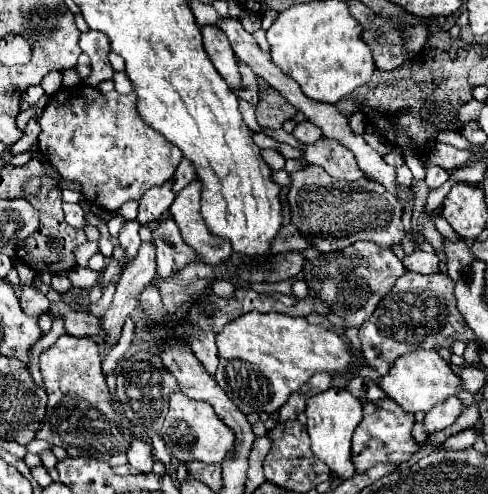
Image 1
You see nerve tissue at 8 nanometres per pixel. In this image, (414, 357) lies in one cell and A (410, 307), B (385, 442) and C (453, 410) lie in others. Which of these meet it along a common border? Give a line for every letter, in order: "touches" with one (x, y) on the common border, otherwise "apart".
A: touches (407, 352)
B: touches (400, 405)
C: touches (440, 403)

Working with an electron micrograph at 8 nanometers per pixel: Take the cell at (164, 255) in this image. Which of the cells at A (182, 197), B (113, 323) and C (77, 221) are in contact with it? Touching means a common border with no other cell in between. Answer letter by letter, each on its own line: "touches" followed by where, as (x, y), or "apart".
A: touches (185, 240)
B: touches (155, 257)
C: apart

